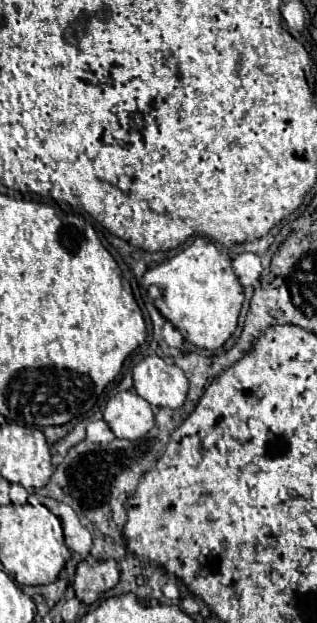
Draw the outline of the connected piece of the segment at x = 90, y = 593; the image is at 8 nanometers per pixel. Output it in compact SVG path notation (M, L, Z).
M115 560L95 562L93 566L89 562L81 562L77 566L73 588L75 588L75 596L83 604L91 606L107 590L117 586L117 582L119 582L119 568L117 568Z

